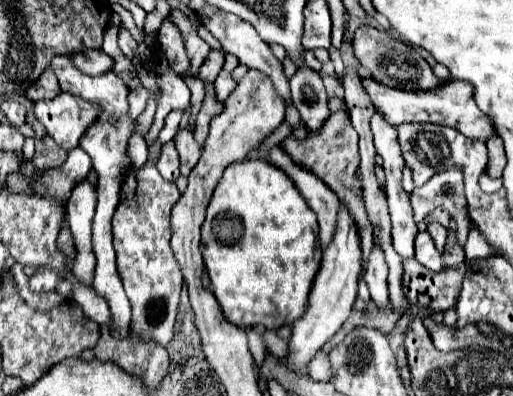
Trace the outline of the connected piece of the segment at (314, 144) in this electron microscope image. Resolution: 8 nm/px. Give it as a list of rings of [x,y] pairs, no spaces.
[[[336,111],[328,117],[328,121],[324,123],[324,127],[316,133],[316,135],[308,135],[308,139],[304,143],[298,143],[294,137],[288,137],[280,143],[280,149],[292,157],[294,163],[298,163],[300,167],[312,171],[314,175],[318,175],[342,201],[342,205],[350,211],[356,227],[358,227],[358,237],[360,237],[360,247],[362,247],[362,275],[368,263],[368,257],[372,253],[372,225],[366,217],[364,205],[362,205],[362,197],[360,197],[360,183],[356,179],[356,169],[360,163],[358,157],[358,133],[356,129],[352,129],[350,123],[350,115],[346,111]]]

